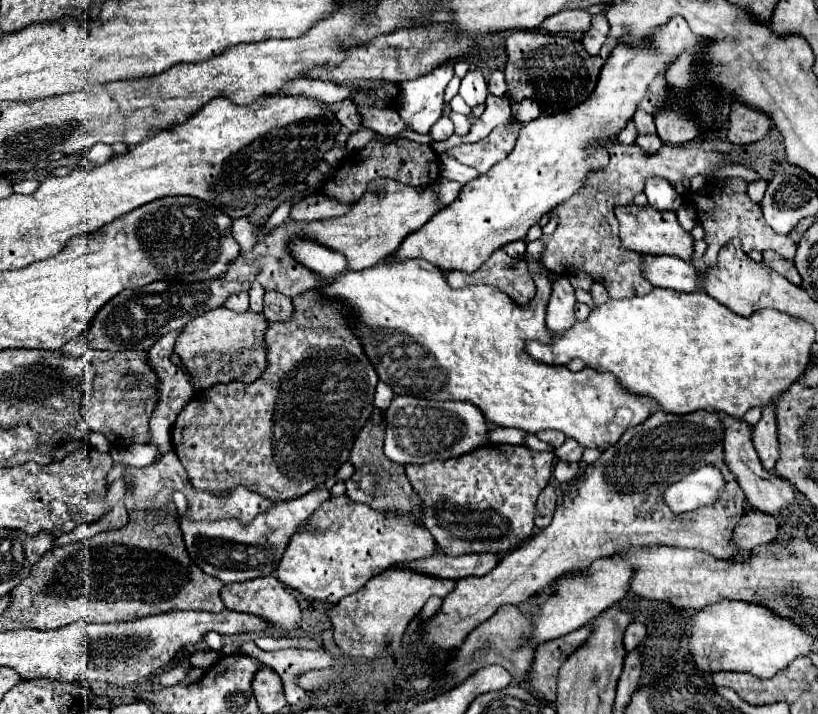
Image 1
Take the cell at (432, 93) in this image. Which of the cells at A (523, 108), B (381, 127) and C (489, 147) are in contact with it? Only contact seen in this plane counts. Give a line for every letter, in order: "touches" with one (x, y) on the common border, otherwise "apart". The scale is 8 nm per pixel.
A: apart
B: touches (402, 117)
C: apart

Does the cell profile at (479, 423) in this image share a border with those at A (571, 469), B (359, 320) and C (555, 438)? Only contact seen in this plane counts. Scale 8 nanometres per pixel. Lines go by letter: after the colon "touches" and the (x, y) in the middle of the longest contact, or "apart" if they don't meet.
A: apart
B: touches (449, 400)
C: apart

